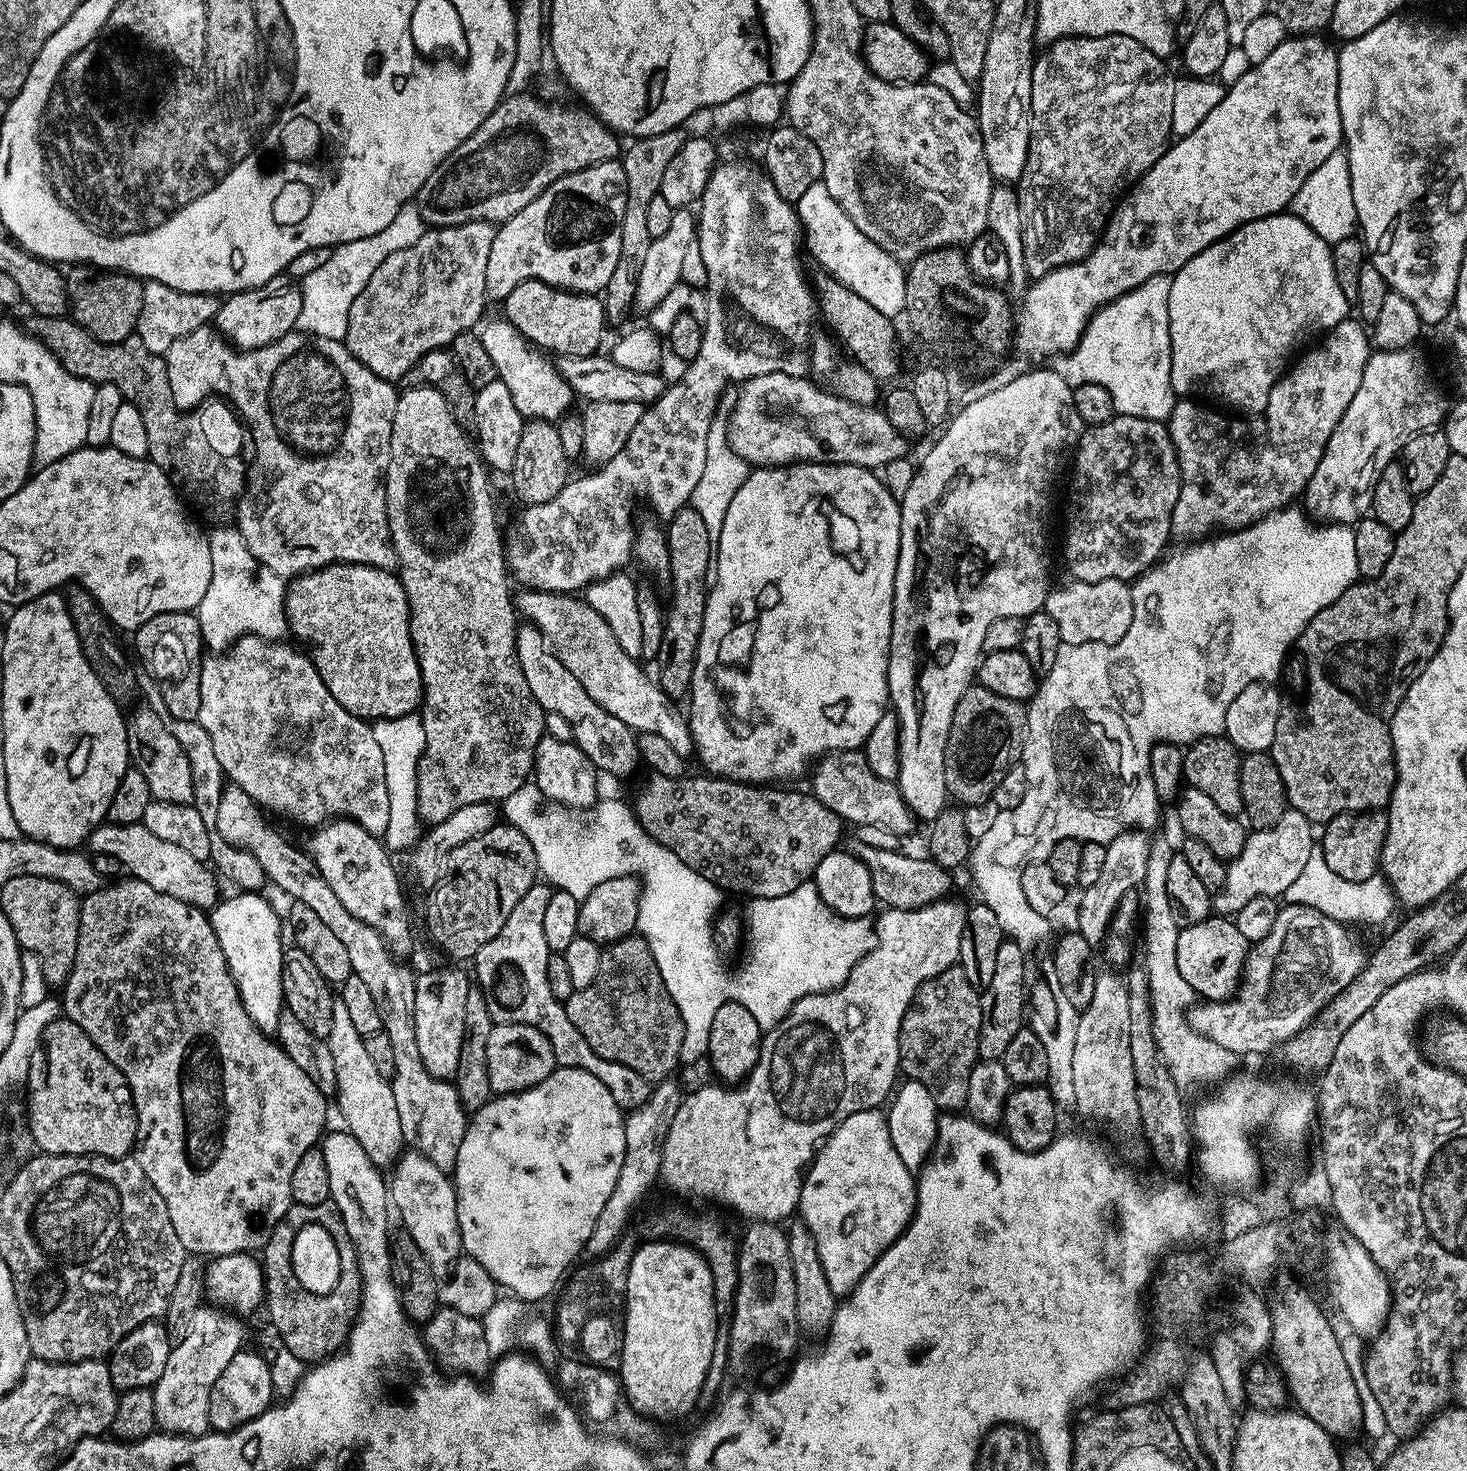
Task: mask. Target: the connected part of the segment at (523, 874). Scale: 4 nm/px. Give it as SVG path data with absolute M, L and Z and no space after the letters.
M496 822L492 828L484 834L463 842L456 850L449 852L444 859L445 873L427 893L428 909L424 916L428 919L428 932L432 940L448 956L453 956L453 961L471 961L481 946L493 940L502 930L506 918L510 918L510 910L518 906L518 898L526 894L533 884L537 883L538 873L536 871L536 859L534 858L534 846L530 846L530 838L522 834L513 824L507 822Z

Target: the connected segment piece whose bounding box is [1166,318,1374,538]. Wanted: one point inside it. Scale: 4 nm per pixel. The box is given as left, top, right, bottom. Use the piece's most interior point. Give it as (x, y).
(1233, 472)

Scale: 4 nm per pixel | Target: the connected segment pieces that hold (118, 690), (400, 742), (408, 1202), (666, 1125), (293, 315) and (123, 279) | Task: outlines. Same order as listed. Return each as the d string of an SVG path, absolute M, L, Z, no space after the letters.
M69 587L66 592L66 599L68 601L68 613L74 622L74 630L78 634L82 654L86 654L86 662L90 662L90 670L94 670L94 674L98 674L98 682L102 682L102 686L106 686L106 690L114 698L116 704L131 705L136 694L137 669L134 664L134 669L132 669L132 664L128 661L128 656L124 653L119 638L116 637L118 635L117 629L112 621L105 616L93 596L84 588Z
M419 715L399 716L393 720L377 720L372 724L374 739L382 746L382 762L386 766L386 790L390 794L390 822L382 837L389 853L411 849L422 834L416 814L416 767L424 753L424 721Z
M411 1150L405 1151L391 1169L390 1204L400 1215L403 1231L414 1238L422 1258L430 1262L433 1273L444 1274L462 1255L462 1238L458 1230L458 1210L456 1209L456 1185L449 1173L434 1166L428 1158Z
M675 1079L661 1080L653 1087L646 1102L642 1102L642 1106L631 1109L625 1115L626 1154L622 1158L622 1170L618 1170L618 1182L614 1182L614 1190L606 1201L606 1206L602 1206L598 1214L598 1222L594 1222L594 1230L590 1230L590 1238L583 1251L585 1257L605 1256L616 1245L617 1240L625 1235L632 1217L645 1203L644 1195L651 1190L652 1183L660 1180L662 1150L666 1142L666 1134L670 1130L670 1122L674 1122L674 1114L678 1114L681 1099L682 1091Z
M281 274L270 278L270 282L266 282L257 288L251 288L245 292L231 293L221 303L214 321L214 327L225 340L241 350L261 348L278 338L282 338L286 333L293 331L298 322L298 314L302 314L302 290L300 289L300 284L293 277Z
M77 264L67 269L64 285L68 291L71 319L75 320L78 326L85 328L91 336L107 344L113 344L122 342L135 333L138 314L142 314L142 294L144 293L144 284L137 277L130 276L127 272L101 270L87 264Z

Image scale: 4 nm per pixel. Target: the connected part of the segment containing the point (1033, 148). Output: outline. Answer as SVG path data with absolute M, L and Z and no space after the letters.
M1067 36L1061 40L1053 40L1047 45L1048 48L1044 53L1035 57L1032 65L1032 137L1030 138L1030 146L1028 147L1028 157L1026 158L1026 166L1024 173L1020 175L1018 181L1018 191L1020 193L1020 209L1022 210L1022 250L1024 251L1024 270L1029 277L1045 276L1067 264L1076 264L1079 260L1085 260L1091 252L1096 248L1096 243L1104 235L1105 228L1108 227L1108 221L1112 218L1112 213L1116 211L1118 201L1131 189L1137 180L1143 178L1148 173L1150 166L1154 166L1154 162L1158 162L1158 158L1162 158L1162 154L1168 151L1170 141L1173 139L1172 115L1174 114L1174 86L1177 77L1168 73L1168 68L1163 59L1155 56L1150 50L1146 50L1146 46L1142 46L1142 42L1134 42L1134 38L1126 38L1125 36Z

